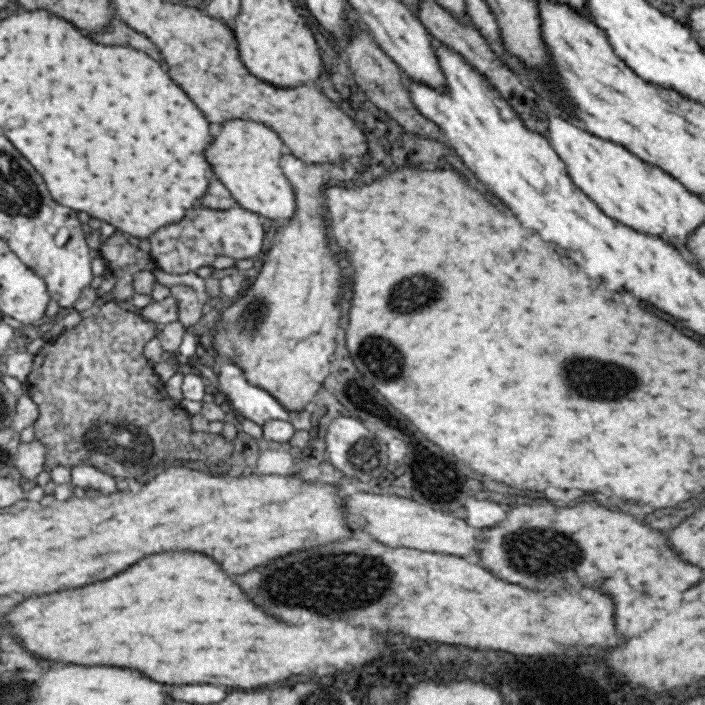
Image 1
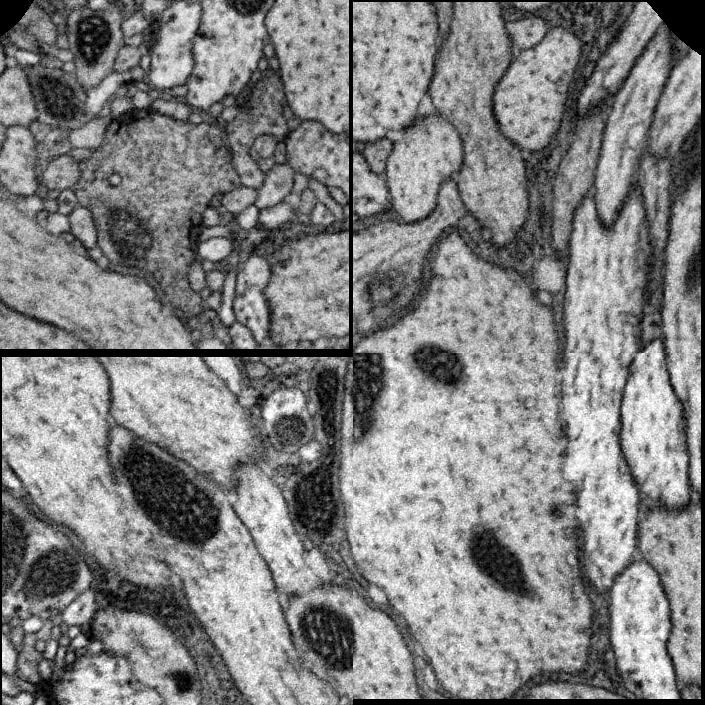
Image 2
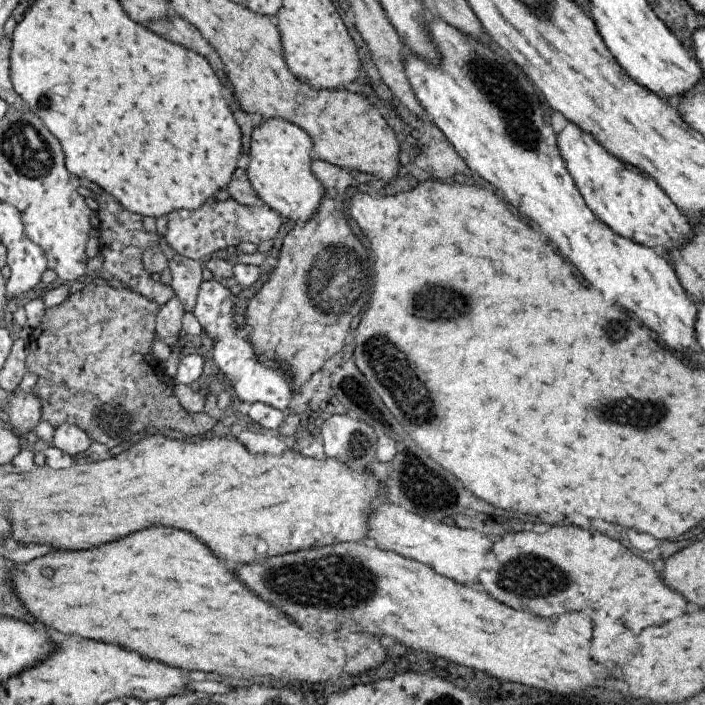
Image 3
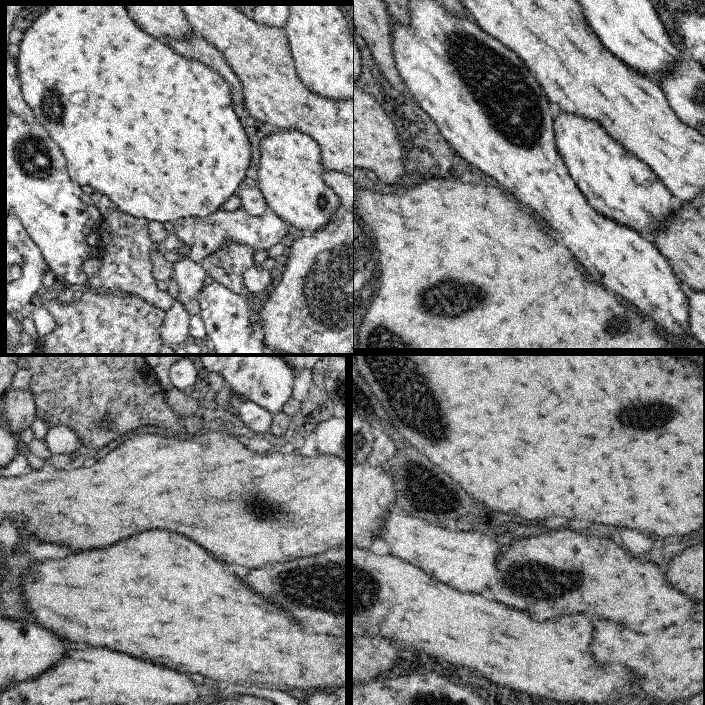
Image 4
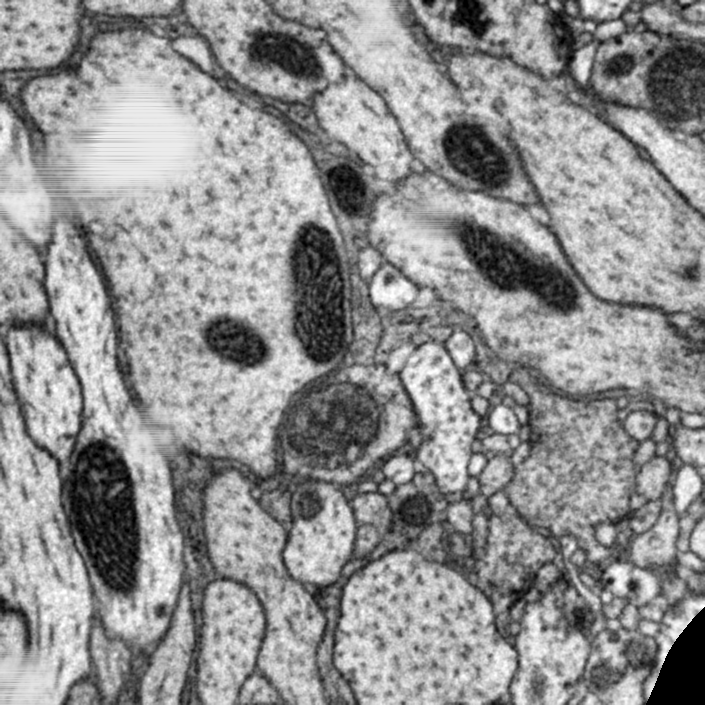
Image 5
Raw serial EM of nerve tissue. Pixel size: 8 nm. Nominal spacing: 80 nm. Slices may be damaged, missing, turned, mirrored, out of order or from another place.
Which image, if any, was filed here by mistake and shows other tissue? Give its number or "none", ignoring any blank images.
none

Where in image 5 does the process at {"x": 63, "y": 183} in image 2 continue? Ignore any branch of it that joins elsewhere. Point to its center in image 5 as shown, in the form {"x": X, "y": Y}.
{"x": 653, "y": 479}

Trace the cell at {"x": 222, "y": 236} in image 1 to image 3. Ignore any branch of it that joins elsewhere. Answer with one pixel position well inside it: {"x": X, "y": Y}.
{"x": 216, "y": 226}

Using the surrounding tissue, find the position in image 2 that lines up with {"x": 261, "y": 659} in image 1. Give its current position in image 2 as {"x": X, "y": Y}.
{"x": 62, "y": 488}

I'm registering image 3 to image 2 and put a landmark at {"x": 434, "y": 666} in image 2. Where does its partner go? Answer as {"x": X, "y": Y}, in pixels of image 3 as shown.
{"x": 633, "y": 530}

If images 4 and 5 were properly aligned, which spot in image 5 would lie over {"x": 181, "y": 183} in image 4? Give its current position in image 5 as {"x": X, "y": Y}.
{"x": 420, "y": 594}

